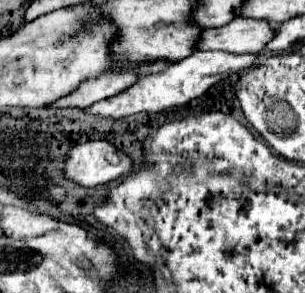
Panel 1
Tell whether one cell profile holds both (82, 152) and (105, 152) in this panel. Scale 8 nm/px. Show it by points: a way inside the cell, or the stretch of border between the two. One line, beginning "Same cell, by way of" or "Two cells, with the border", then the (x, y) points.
Same cell, by way of (86, 156)

